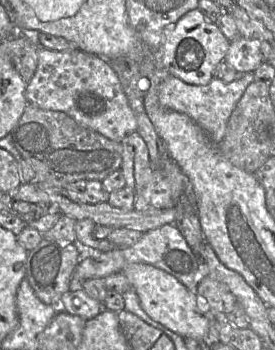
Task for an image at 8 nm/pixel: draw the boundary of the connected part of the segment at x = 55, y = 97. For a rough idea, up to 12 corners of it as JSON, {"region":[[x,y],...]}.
{"region":[[38,47],[28,104],[120,143],[136,117],[107,60]]}

